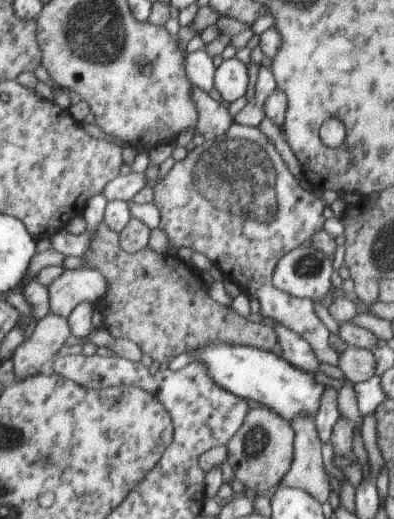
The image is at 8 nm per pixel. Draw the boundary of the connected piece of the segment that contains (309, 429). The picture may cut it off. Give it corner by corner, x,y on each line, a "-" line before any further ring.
297,416
291,422
295,444
291,468
281,480
287,488
298,488
311,494
317,502
329,500
331,486
329,472
324,468
321,457
321,442
315,430
315,418

